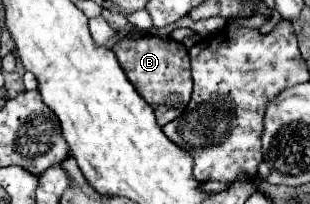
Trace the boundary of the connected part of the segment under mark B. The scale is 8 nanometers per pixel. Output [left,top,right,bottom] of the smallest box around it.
[113,34,193,126]

